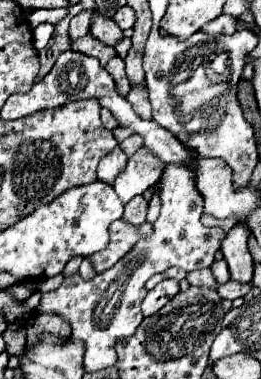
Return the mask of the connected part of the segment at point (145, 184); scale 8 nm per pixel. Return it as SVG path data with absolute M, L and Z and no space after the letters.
M141 146L129 158L127 166L119 172L119 178L115 178L113 188L117 196L123 202L127 202L133 196L139 196L145 190L149 190L153 184L157 184L163 170L165 170L165 164L161 162L161 158L157 158L155 154L151 154L151 150Z

